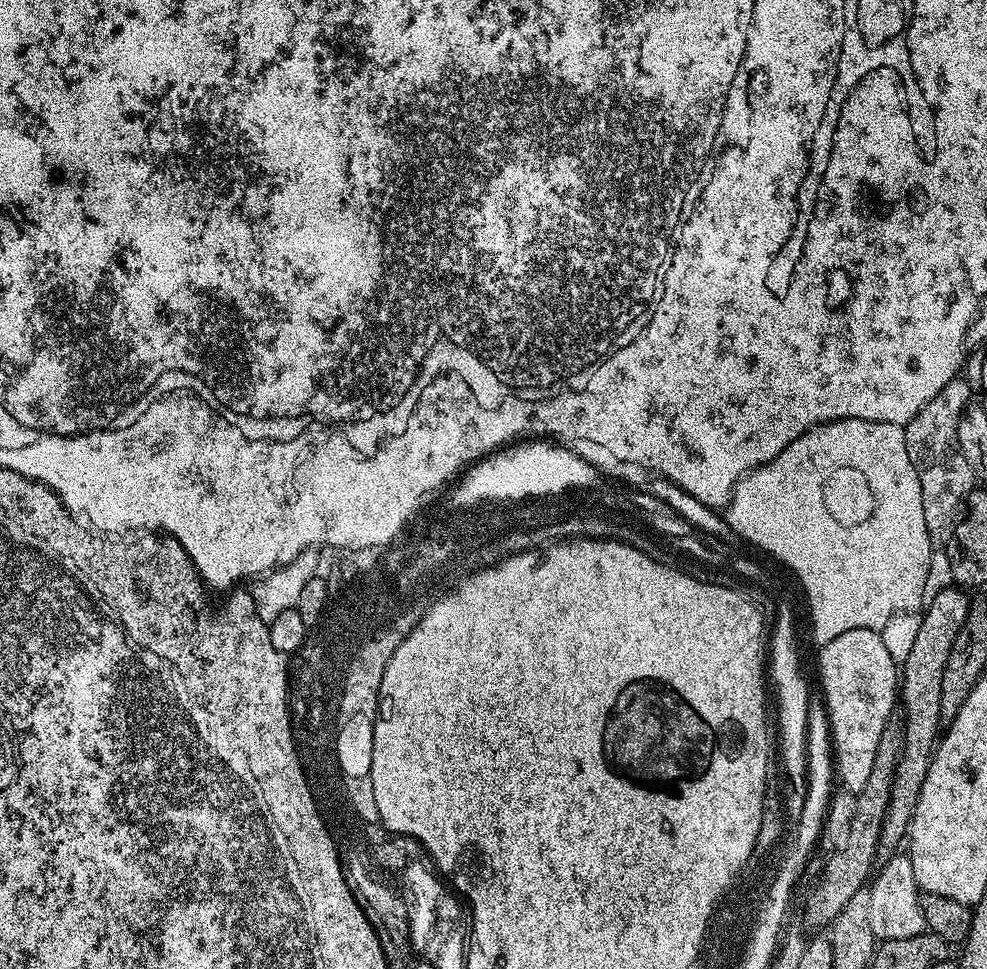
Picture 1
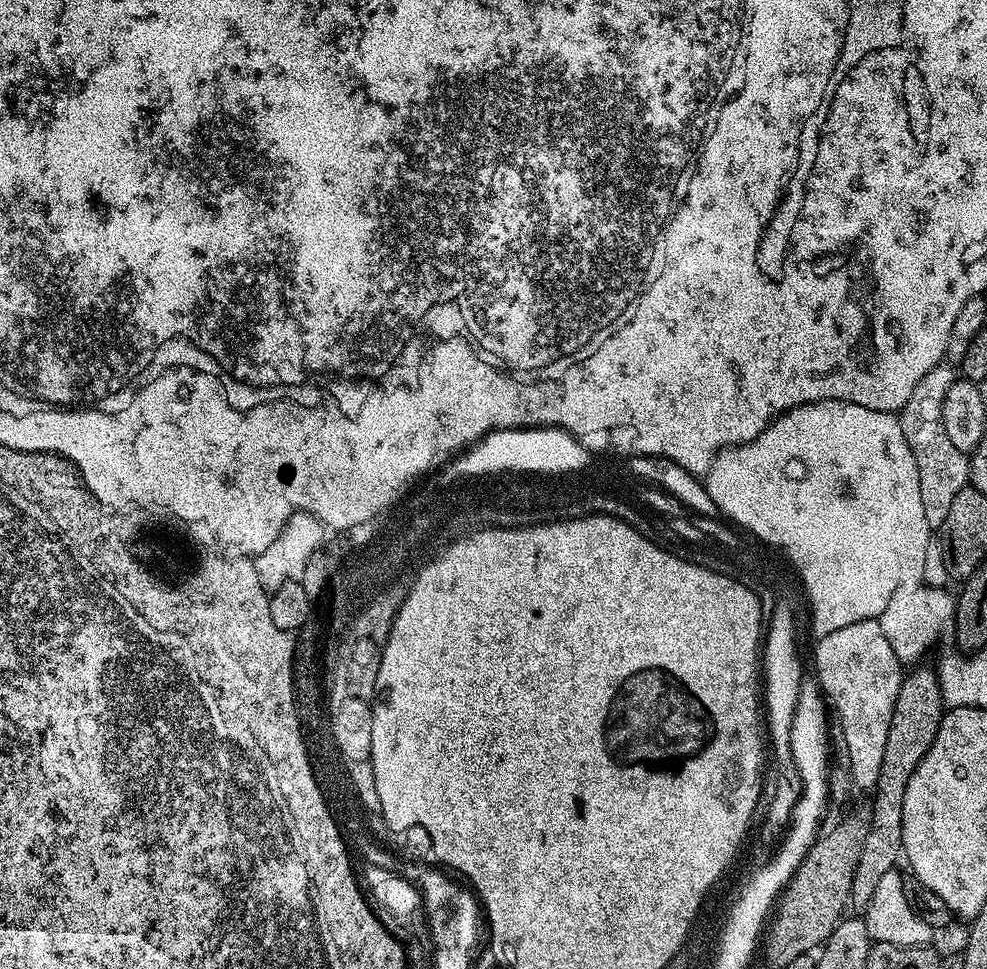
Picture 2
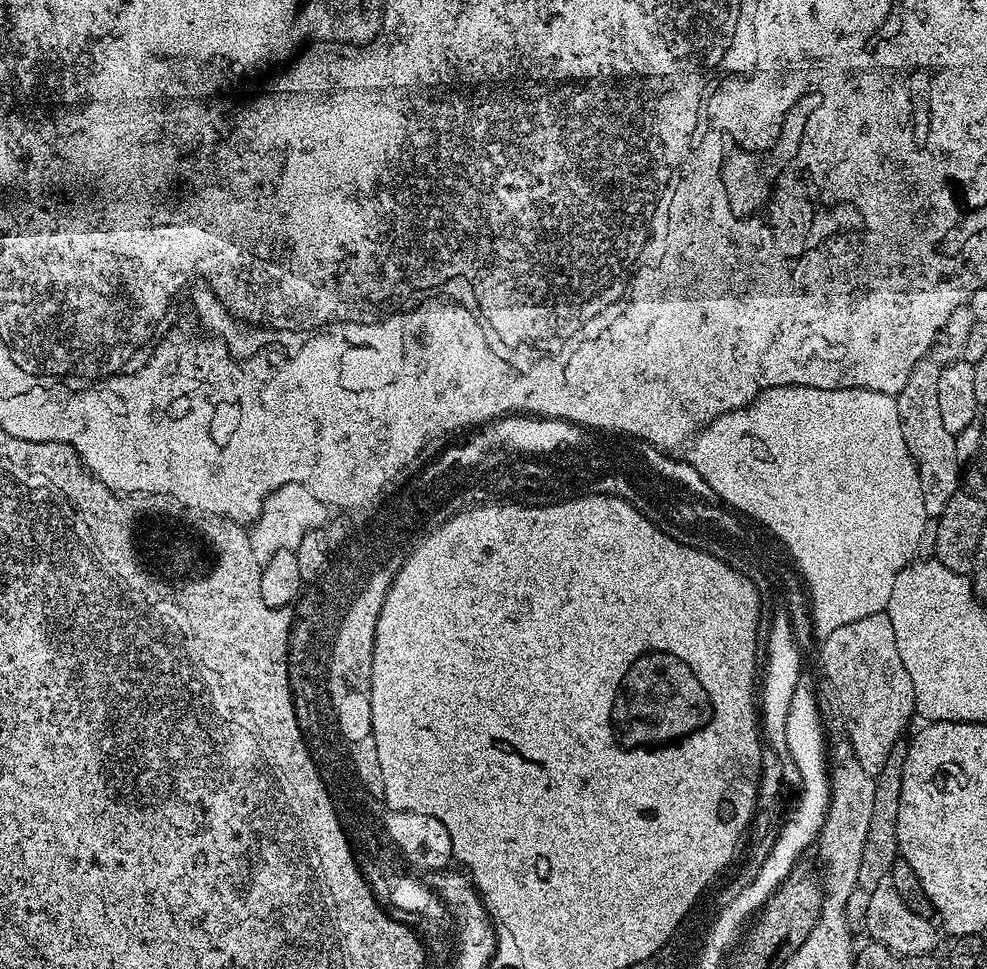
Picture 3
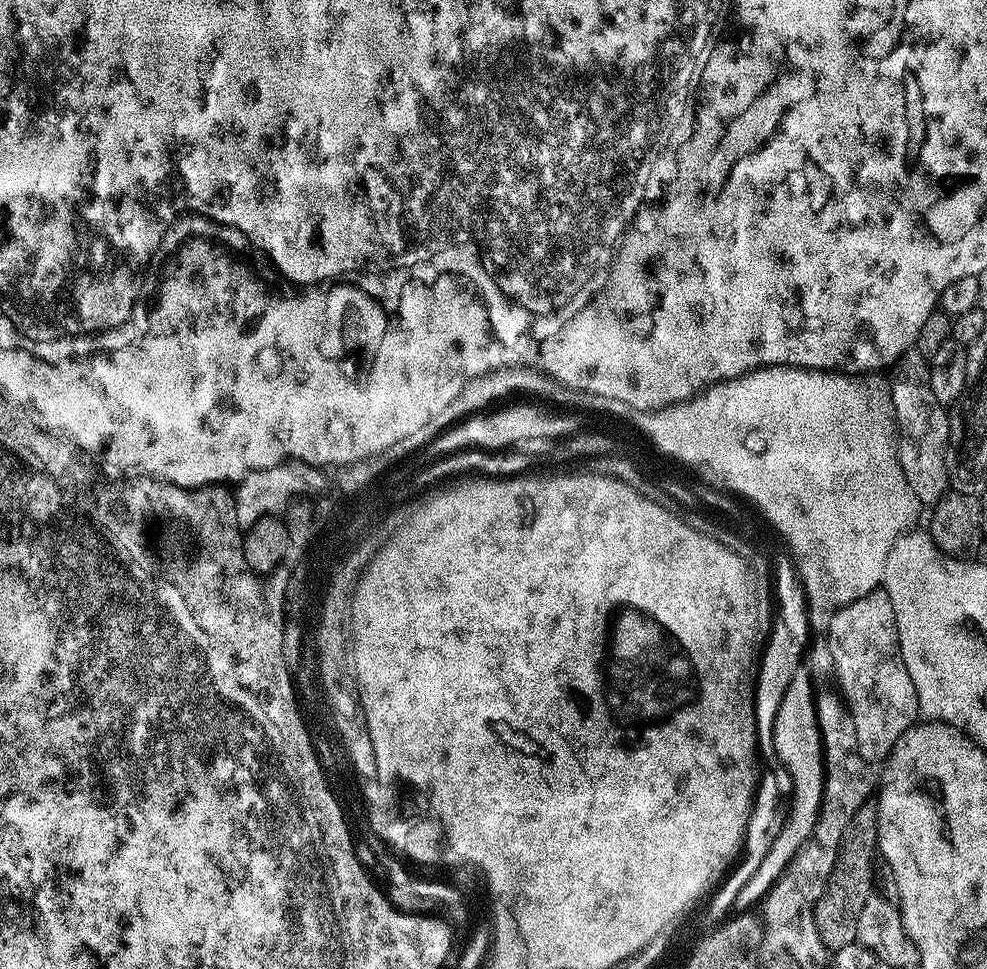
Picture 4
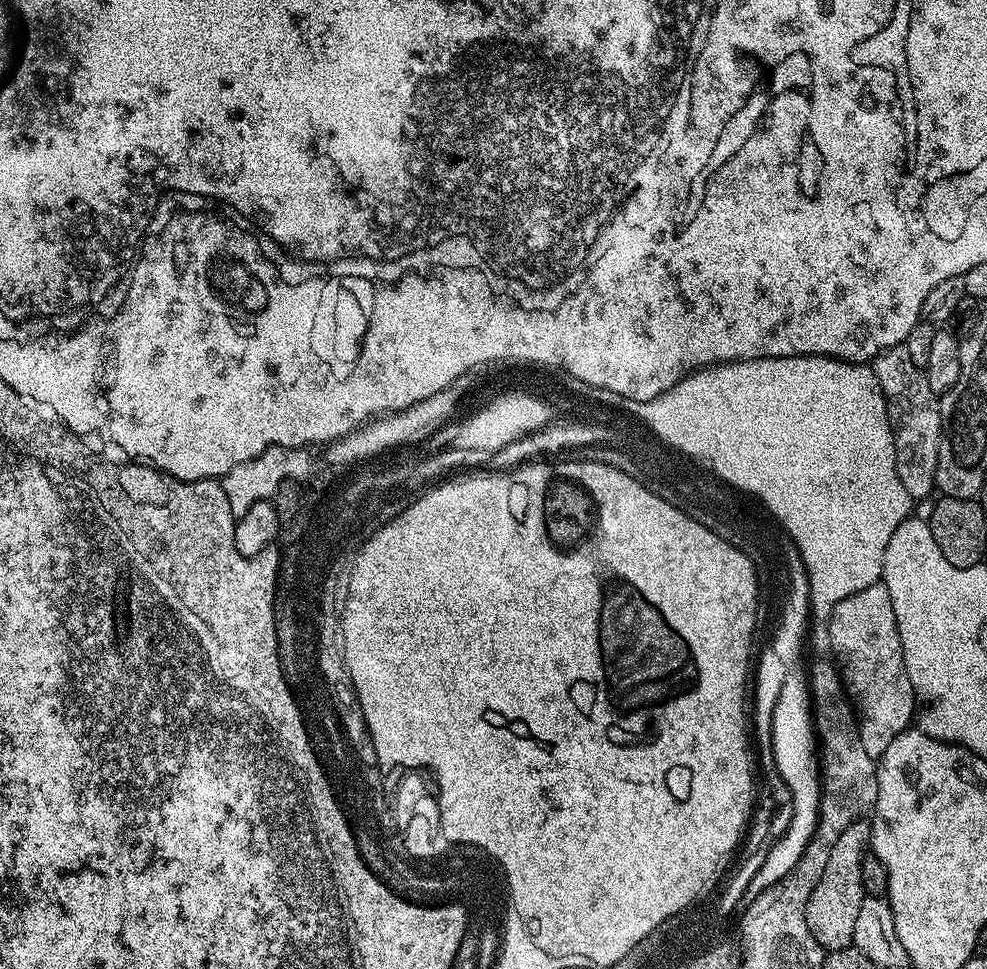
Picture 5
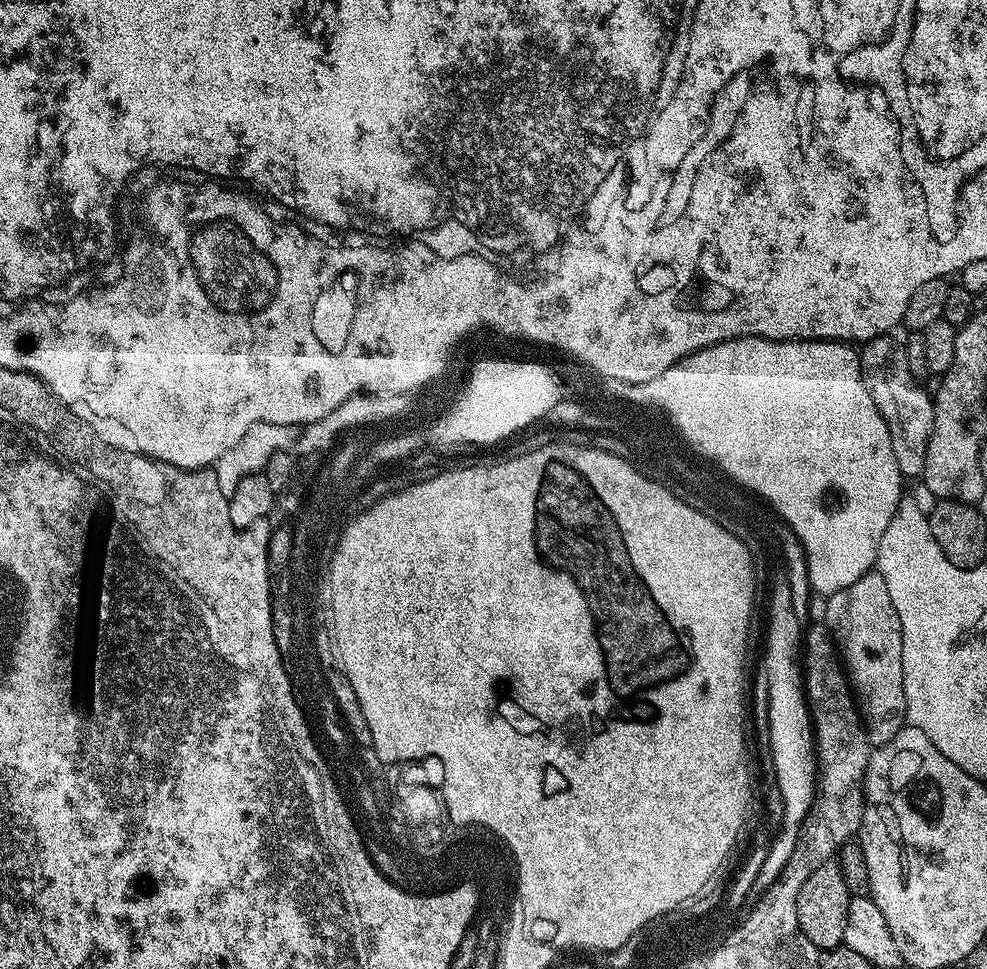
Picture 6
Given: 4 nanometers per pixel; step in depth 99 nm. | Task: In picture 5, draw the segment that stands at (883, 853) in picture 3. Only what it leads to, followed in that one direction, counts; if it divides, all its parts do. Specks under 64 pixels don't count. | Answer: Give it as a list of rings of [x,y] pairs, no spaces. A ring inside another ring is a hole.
[[[871,819],[850,822],[850,826],[846,826],[842,835],[834,841],[830,858],[822,870],[822,878],[818,878],[818,886],[810,890],[810,898],[806,902],[806,926],[810,926],[810,934],[814,934],[825,953],[852,947],[854,925],[865,898],[862,882],[863,858],[871,838]]]

